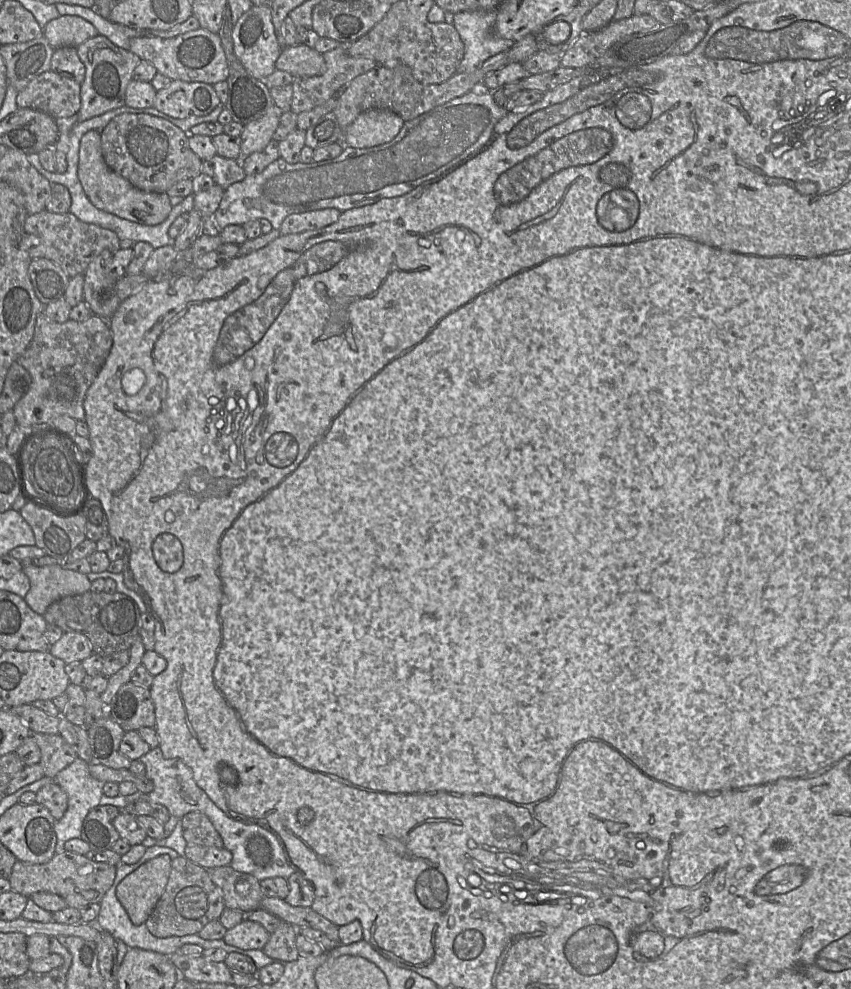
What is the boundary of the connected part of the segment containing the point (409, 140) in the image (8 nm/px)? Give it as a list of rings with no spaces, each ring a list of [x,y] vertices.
[[[492,91],[485,94],[468,92],[443,105],[405,121],[398,135],[391,141],[365,148],[354,148],[344,144],[342,153],[333,159],[309,163],[286,162],[282,157],[270,163],[261,173],[246,175],[239,182],[224,190],[219,207],[210,225],[213,230],[236,224],[243,225],[249,220],[267,219],[272,228],[280,230],[283,220],[290,214],[311,210],[337,208],[341,212],[373,204],[383,198],[404,195],[425,182],[441,177],[482,148],[493,133],[496,123],[506,114],[504,107],[495,103]]]

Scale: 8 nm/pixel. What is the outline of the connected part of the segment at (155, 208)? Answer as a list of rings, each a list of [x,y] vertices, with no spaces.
[[[95,130],[86,132],[80,140],[78,178],[85,194],[96,208],[118,217],[153,226],[162,223],[171,212],[172,203],[166,192],[143,192],[106,165],[102,155],[100,133]]]

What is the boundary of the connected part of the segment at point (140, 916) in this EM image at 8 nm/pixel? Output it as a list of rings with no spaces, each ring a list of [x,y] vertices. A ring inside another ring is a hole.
[[[159,855],[124,877],[116,895],[135,925],[145,924],[163,894],[171,871],[169,855]]]

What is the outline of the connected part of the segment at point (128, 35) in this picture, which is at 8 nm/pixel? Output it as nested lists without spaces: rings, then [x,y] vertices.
[[[57,3],[55,4],[58,13],[61,16],[64,15],[73,15],[78,16],[86,21],[90,22],[98,31],[99,35],[105,36],[108,38],[114,45],[118,46],[119,48],[129,50],[130,40],[134,37],[143,36],[142,31],[154,31],[154,30],[140,30],[140,29],[133,29],[123,25],[115,24],[111,22],[109,19],[102,17],[95,8],[86,8],[79,5],[69,5],[64,3]]]

